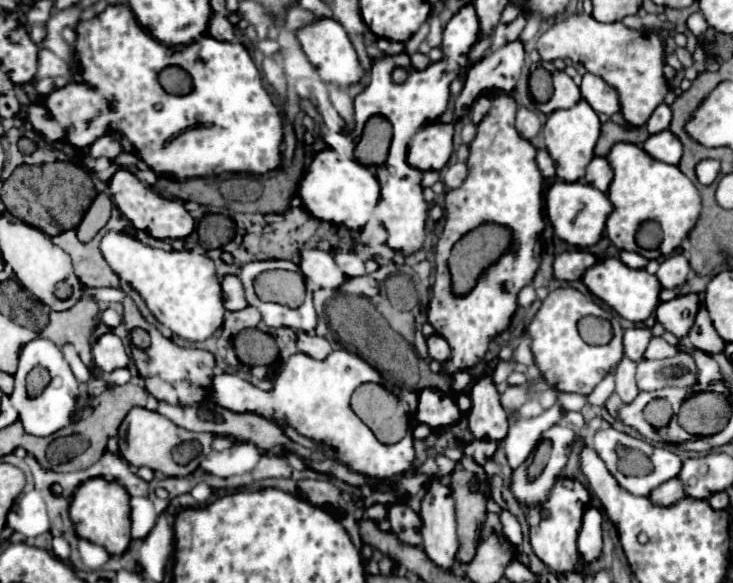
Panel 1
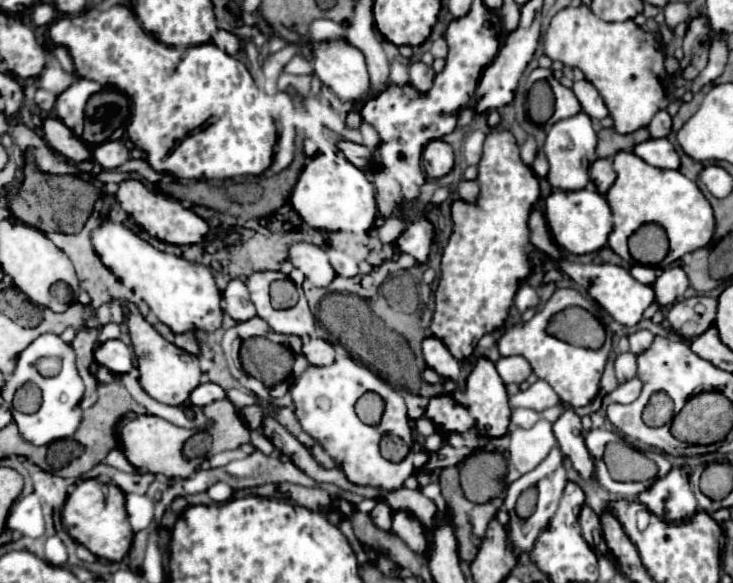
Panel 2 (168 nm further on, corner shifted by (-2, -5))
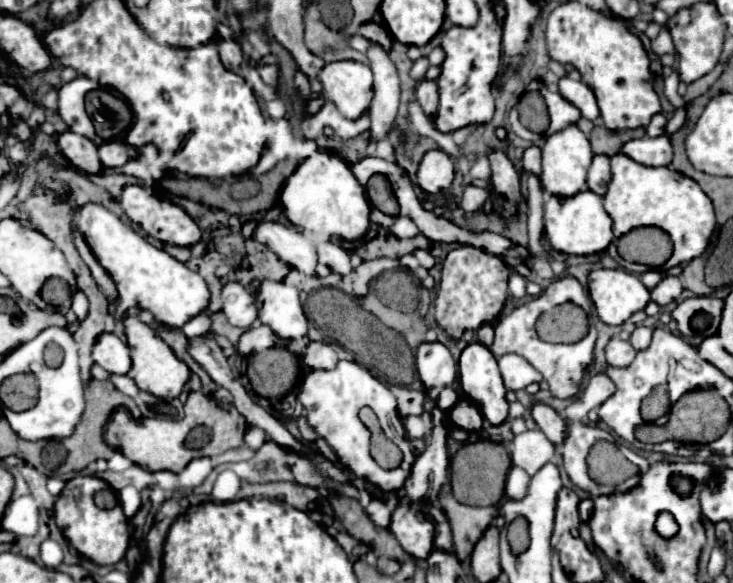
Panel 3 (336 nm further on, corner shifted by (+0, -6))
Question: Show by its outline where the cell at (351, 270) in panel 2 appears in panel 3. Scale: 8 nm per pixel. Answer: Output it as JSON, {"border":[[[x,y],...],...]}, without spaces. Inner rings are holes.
{"border":[[[330,244],[328,250],[320,254],[320,262],[326,264],[336,274],[348,274],[352,270],[348,254],[340,246],[334,246],[334,244]]]}

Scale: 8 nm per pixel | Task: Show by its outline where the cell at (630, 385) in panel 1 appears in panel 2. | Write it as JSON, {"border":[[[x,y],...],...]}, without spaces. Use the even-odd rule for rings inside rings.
{"border":[[[622,353],[616,359],[616,377],[620,383],[626,383],[636,377],[636,355],[632,353]]]}

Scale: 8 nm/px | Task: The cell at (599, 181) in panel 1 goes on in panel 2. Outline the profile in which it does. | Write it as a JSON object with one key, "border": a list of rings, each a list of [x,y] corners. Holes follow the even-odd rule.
{"border":[[[596,159],[594,165],[590,167],[590,179],[596,185],[596,191],[606,195],[606,191],[616,181],[616,173],[612,169],[612,163],[608,159]]]}

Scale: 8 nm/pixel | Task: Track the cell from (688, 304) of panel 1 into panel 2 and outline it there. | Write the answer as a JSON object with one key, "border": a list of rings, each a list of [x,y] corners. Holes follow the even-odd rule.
{"border":[[[690,297],[678,301],[666,313],[672,329],[686,341],[702,335],[712,323],[716,315],[716,299],[712,297]]]}

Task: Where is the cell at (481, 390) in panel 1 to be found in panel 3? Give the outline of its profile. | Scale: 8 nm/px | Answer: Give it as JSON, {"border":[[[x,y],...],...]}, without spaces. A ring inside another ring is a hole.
{"border":[[[480,342],[468,344],[460,354],[458,370],[460,370],[460,384],[462,384],[462,390],[466,392],[466,396],[480,406],[484,418],[490,424],[494,424],[494,426],[502,424],[508,418],[508,402],[504,398],[506,388],[502,384],[502,376],[500,376],[500,370],[498,370],[498,364],[496,364],[496,358],[492,356],[492,352]]]}

